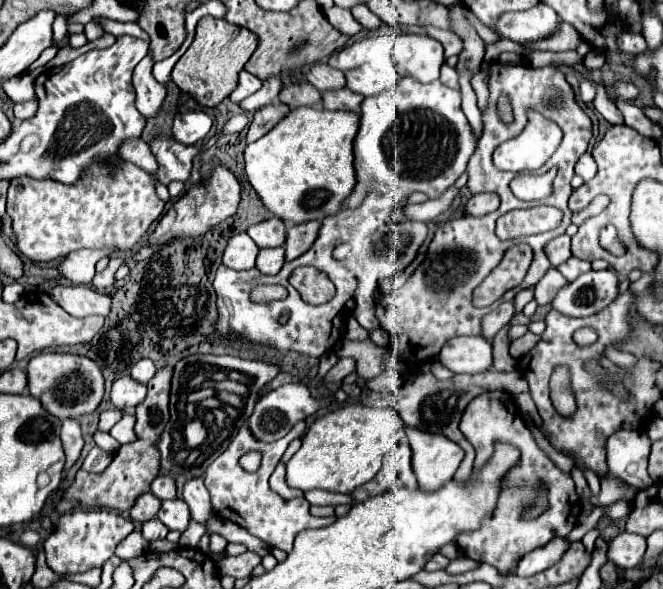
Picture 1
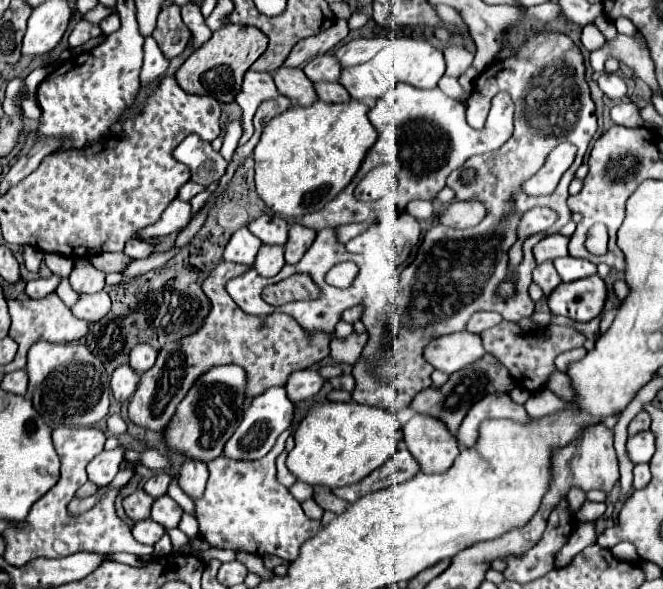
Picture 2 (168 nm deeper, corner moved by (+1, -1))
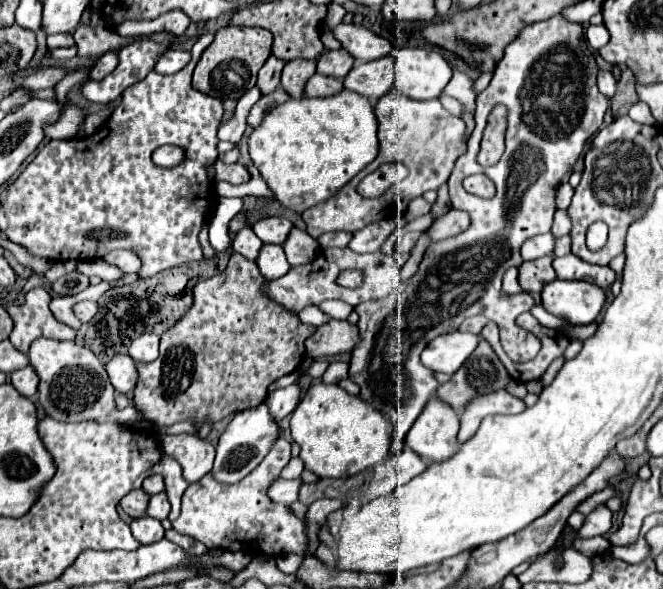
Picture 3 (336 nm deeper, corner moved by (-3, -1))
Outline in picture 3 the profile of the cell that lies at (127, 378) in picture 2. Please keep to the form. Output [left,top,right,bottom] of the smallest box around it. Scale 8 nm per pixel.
[105,354,137,392]

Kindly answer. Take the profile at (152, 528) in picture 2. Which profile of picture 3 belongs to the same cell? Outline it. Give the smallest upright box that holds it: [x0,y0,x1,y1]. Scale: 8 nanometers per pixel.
[131,516,165,544]

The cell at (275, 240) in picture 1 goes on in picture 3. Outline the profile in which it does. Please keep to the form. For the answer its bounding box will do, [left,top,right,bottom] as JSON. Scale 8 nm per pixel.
[251,216,293,244]

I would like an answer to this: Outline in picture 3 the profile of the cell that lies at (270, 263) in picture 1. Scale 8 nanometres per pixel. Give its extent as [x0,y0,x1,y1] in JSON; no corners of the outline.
[255,244,291,280]

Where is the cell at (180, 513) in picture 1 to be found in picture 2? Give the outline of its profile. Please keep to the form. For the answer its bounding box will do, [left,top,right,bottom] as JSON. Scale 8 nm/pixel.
[151,496,183,530]

